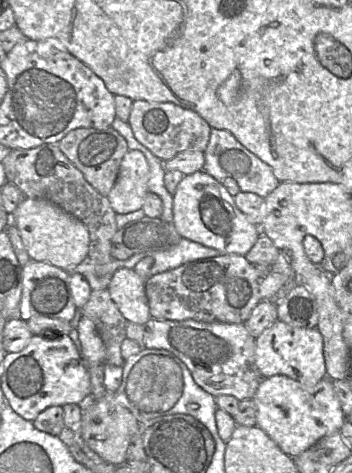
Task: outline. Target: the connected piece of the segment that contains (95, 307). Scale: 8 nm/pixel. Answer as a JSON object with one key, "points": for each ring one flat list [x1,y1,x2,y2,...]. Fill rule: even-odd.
{"points":[[108,289,92,290,90,298,82,308,82,315,88,317,105,345,105,363,123,366,121,344,126,337,127,320,110,297]]}

